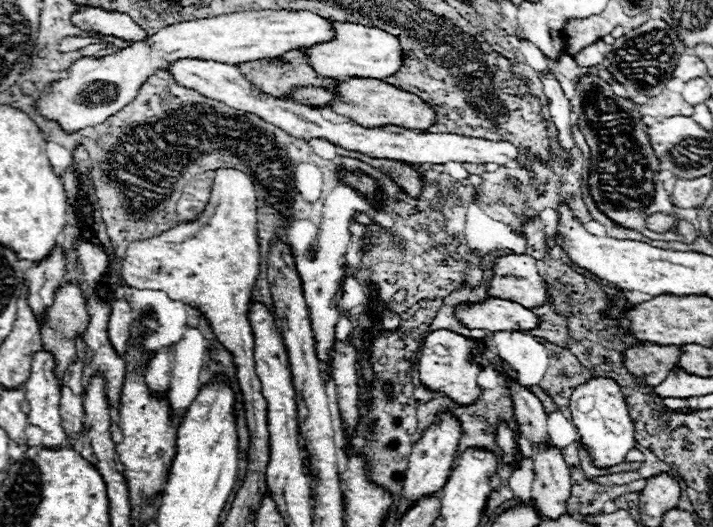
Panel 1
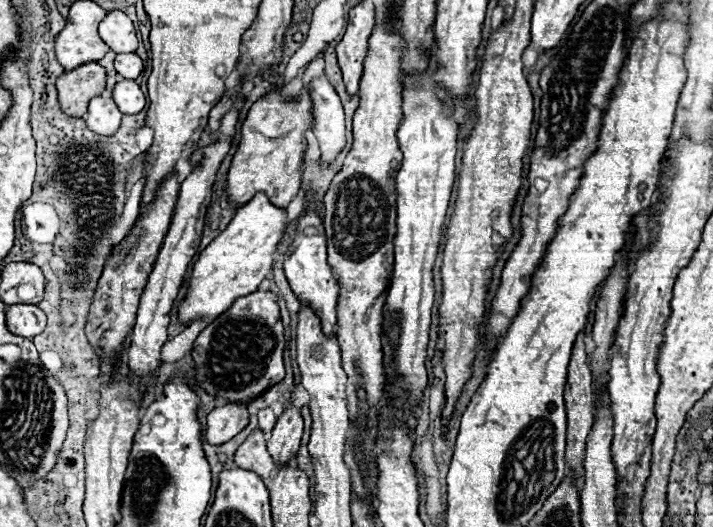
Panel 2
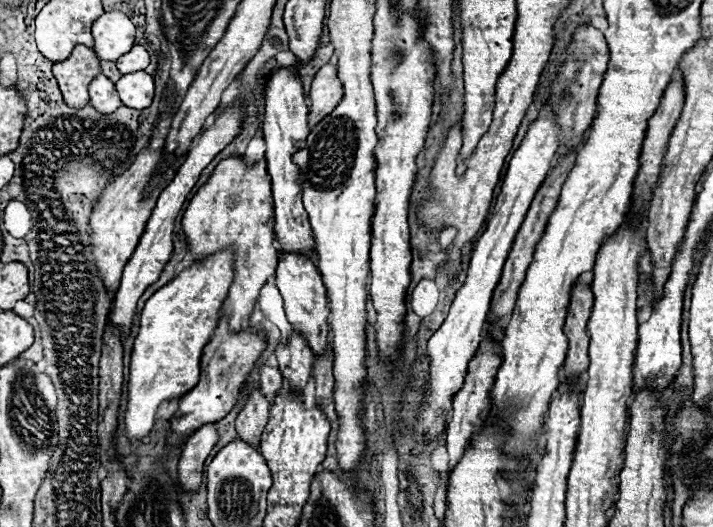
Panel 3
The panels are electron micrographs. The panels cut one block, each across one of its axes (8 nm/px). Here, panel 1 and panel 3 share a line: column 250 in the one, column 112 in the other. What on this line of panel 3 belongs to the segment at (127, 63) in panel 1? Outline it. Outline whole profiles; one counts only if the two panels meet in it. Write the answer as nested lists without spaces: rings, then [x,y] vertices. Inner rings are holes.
[[[104,12],[92,26],[94,52],[100,60],[118,60],[134,46],[136,26],[132,20],[120,12]]]

